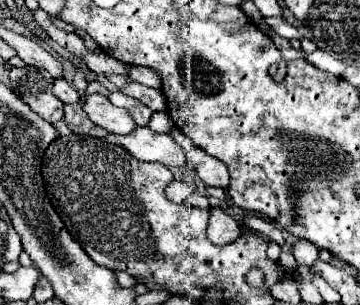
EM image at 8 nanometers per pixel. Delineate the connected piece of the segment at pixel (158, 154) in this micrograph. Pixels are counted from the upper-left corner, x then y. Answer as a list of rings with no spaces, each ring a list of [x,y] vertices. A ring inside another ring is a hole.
[[[137,126],[131,134],[125,136],[109,134],[105,140],[125,148],[131,156],[139,158],[141,162],[159,162],[167,168],[183,166],[187,162],[185,150],[169,134],[157,134],[147,126]]]

